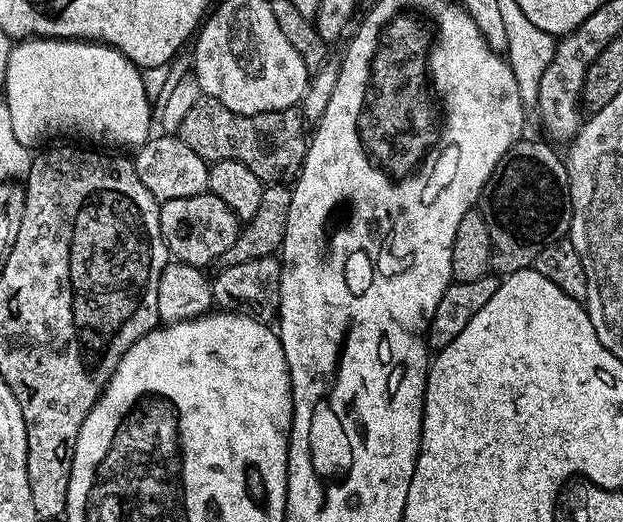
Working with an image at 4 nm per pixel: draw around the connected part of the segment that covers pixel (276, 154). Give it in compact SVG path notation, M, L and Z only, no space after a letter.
M200 96L183 117L179 137L191 152L199 152L204 162L210 164L223 160L239 160L259 176L259 180L272 184L296 175L305 162L309 150L307 123L297 108L272 110L262 114L231 112L219 100Z

